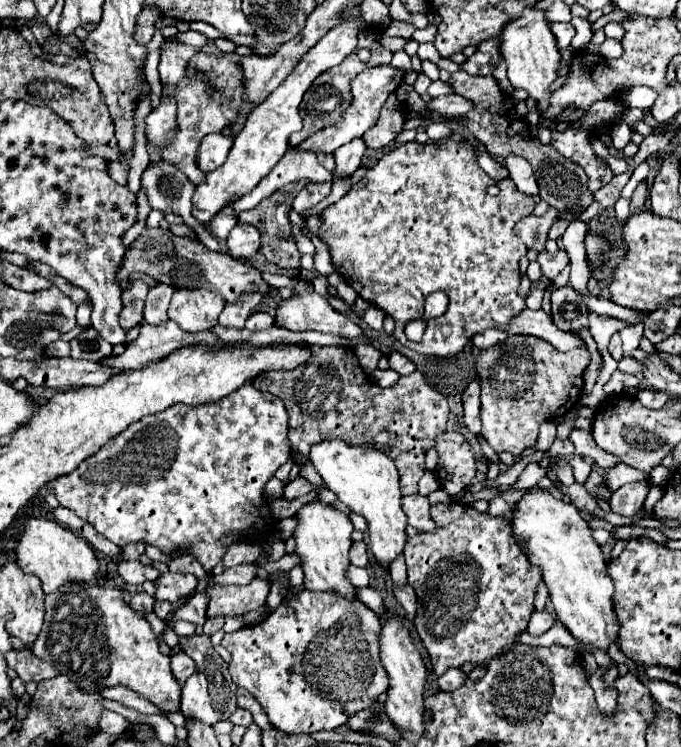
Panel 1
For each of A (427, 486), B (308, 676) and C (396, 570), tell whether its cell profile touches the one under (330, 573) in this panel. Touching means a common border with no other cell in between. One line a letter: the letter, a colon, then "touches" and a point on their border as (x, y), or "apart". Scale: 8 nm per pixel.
A: apart
B: touches (333, 592)
C: apart

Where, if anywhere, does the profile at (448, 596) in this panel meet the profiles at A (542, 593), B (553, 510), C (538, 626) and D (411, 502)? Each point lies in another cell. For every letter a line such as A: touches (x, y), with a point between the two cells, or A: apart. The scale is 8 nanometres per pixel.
A: touches (535, 595)
B: touches (525, 550)
C: touches (528, 620)
D: touches (434, 519)

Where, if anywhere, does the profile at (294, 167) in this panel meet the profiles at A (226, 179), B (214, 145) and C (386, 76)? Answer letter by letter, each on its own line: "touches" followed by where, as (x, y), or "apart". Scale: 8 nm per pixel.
A: touches (260, 180)
B: apart
C: touches (301, 153)

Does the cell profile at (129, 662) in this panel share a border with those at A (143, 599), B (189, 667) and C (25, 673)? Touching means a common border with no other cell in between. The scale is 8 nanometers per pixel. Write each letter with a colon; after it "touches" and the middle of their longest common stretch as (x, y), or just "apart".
A: touches (133, 609)
B: touches (173, 673)
C: touches (37, 656)

